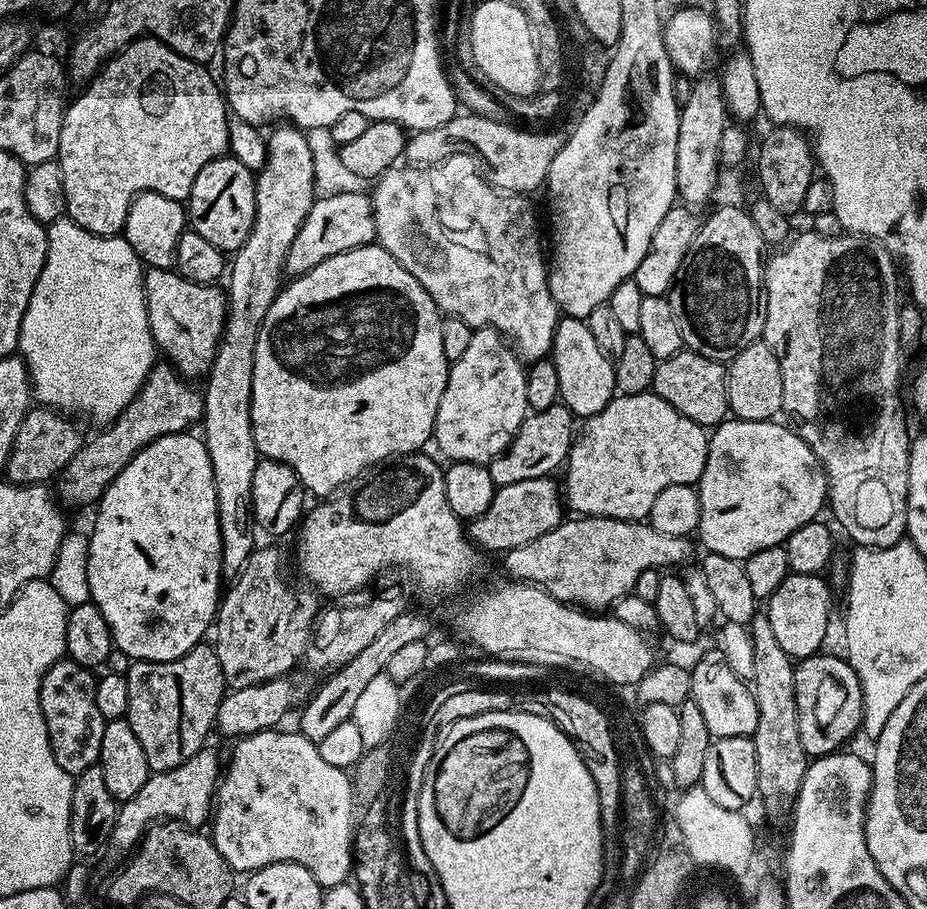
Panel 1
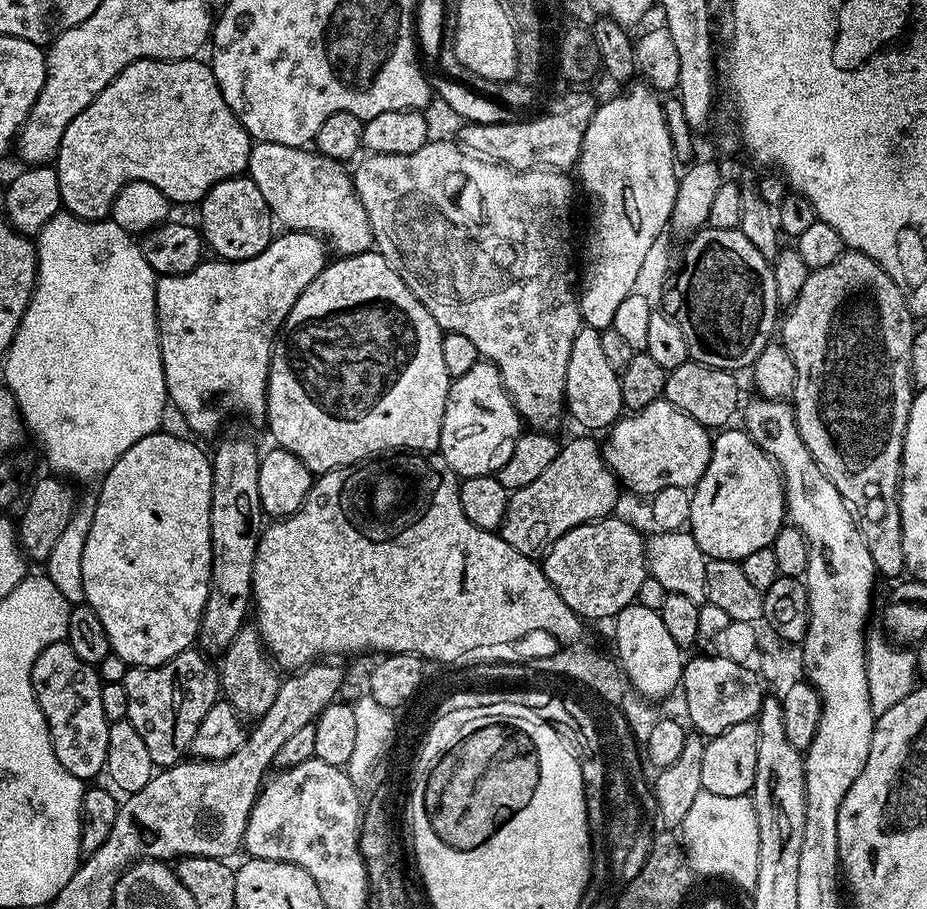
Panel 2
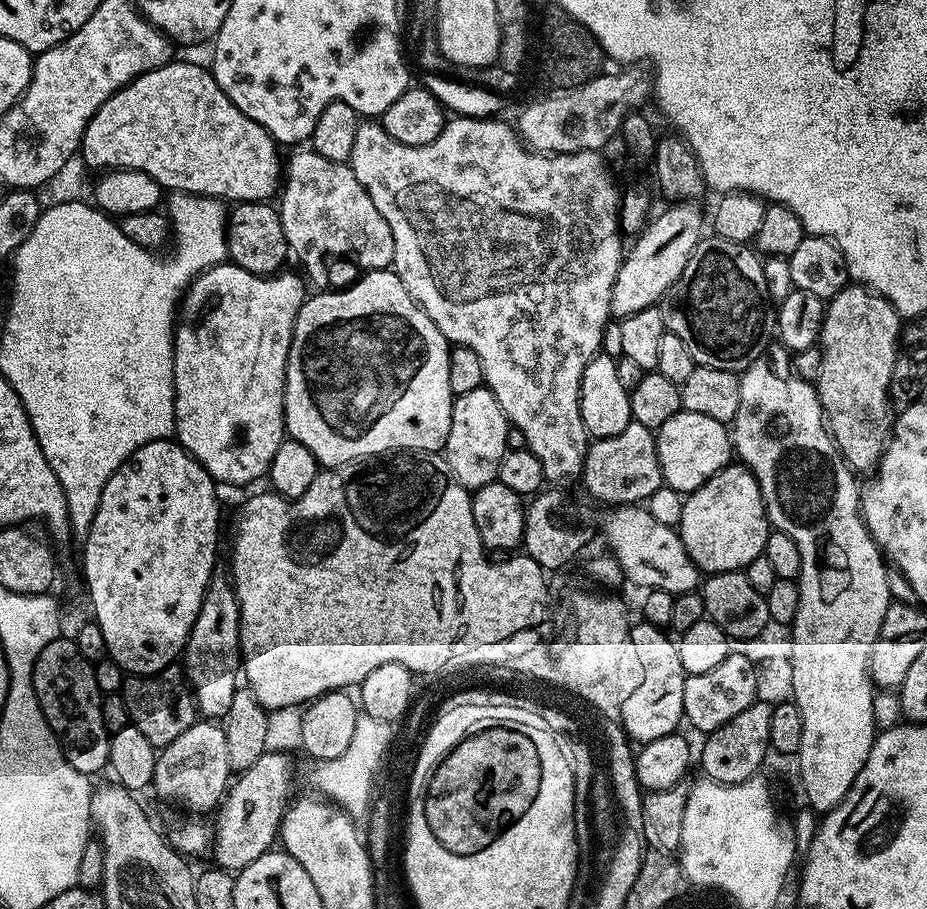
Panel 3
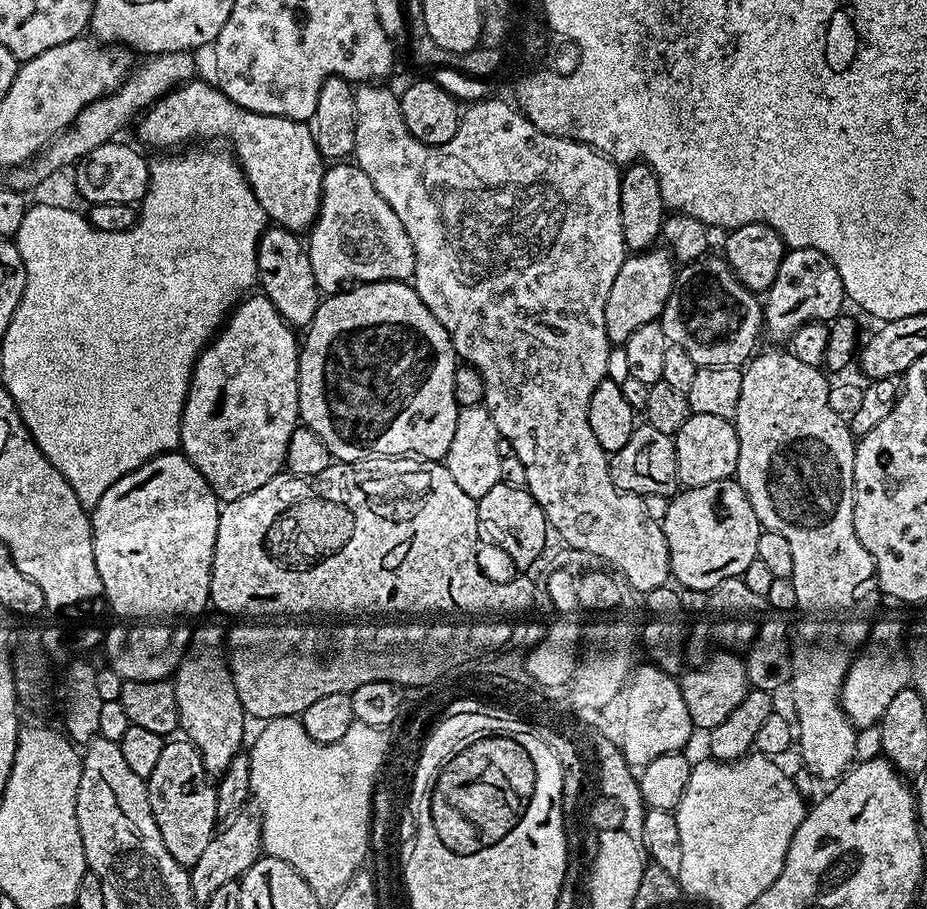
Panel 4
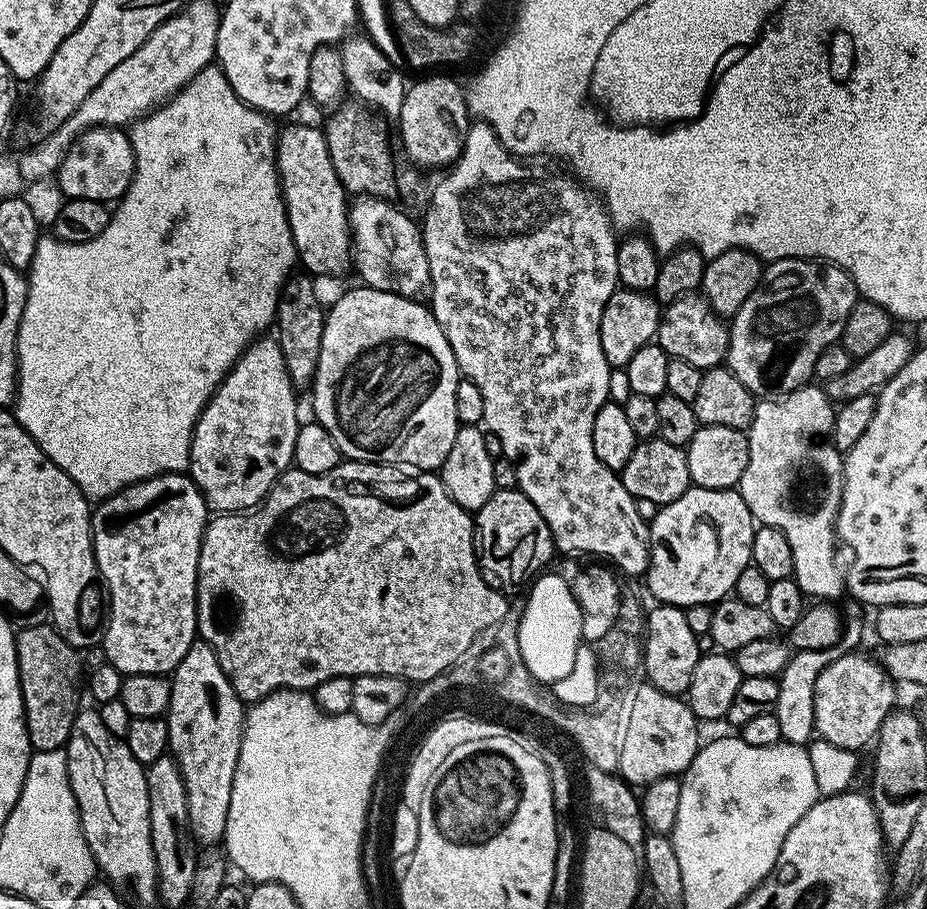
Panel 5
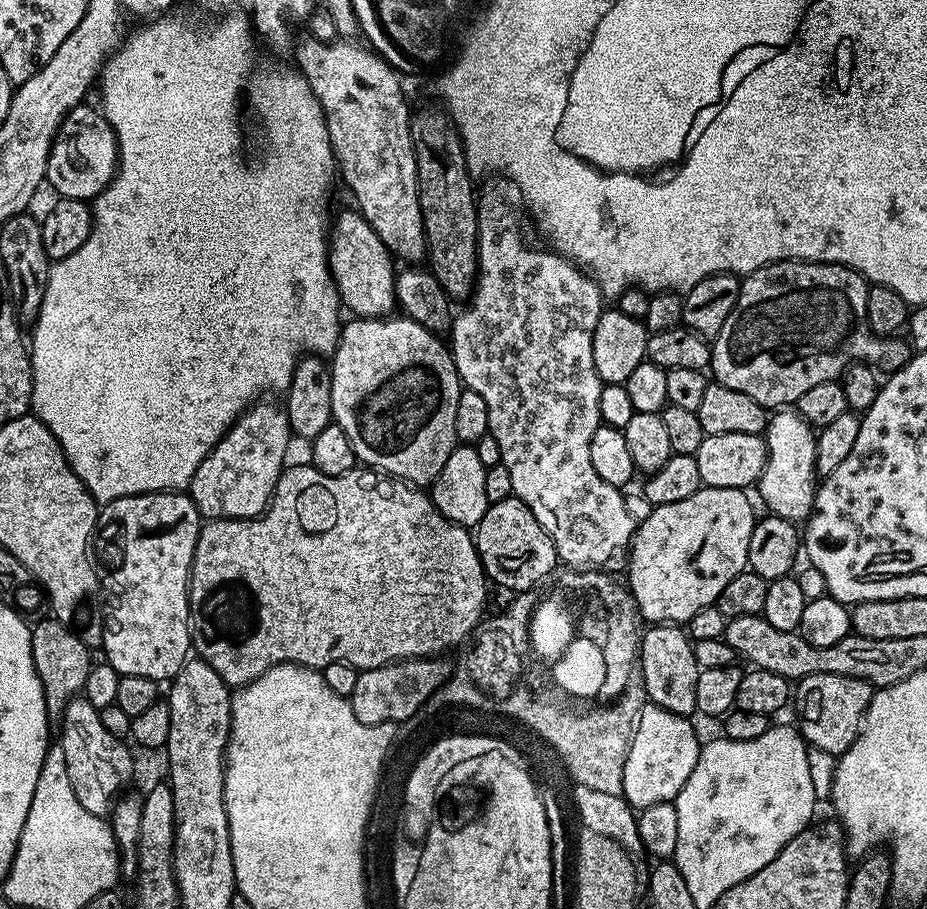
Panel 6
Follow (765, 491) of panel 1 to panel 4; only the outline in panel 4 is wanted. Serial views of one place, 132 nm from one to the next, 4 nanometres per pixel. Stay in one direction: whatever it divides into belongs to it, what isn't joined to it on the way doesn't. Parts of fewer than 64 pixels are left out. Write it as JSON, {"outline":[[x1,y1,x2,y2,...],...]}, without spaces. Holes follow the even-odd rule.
{"outline":[[735,478,677,492,668,501,662,527,670,554,671,579,677,580,680,588,712,592,730,578,743,577,746,566,757,560,762,529,746,490]]}

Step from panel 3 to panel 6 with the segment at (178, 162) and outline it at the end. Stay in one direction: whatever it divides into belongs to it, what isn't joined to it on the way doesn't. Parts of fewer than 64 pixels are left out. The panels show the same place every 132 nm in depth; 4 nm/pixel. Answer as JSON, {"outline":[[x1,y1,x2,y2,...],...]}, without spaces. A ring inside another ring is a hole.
{"outline":[[359,211,335,213,330,224,328,242,328,275,336,284,341,305,352,311,356,318,384,318,397,307,396,273,392,268,394,256,378,238,378,234,366,222]]}

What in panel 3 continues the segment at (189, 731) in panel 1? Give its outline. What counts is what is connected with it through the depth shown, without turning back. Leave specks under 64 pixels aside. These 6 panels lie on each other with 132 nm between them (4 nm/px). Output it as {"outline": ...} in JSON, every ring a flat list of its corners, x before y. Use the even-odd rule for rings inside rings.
{"outline":[[169,666,151,676,129,675,122,685,122,695,129,721,157,746,174,742,182,730,198,719,196,697,186,679,185,669,180,666]]}

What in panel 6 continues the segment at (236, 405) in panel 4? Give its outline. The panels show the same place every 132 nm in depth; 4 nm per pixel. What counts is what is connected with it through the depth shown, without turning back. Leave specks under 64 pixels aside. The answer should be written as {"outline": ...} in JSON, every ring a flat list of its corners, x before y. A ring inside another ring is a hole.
{"outline":[[256,402,240,413,224,437,212,447,212,453,198,466,190,485,194,506,205,521,210,520,255,520,272,500,280,474,286,467,288,443,294,440,288,416,279,403]]}

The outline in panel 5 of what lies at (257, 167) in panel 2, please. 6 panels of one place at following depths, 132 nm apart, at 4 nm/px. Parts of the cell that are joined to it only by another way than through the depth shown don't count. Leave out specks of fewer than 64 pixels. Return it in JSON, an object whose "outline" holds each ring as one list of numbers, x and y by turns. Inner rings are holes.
{"outline":[[361,195,351,201,348,224,352,227,352,268,364,279,361,281,367,287,413,298,419,297,419,292,429,287,430,262,426,258,426,250,415,219,412,221,406,213,399,212,387,199]]}

